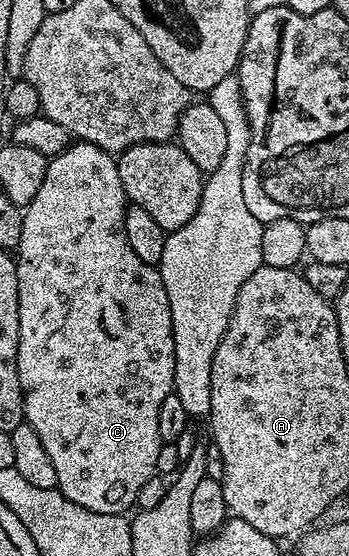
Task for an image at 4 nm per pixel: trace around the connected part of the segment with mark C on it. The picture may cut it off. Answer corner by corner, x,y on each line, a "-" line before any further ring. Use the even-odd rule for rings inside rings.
81,141
71,142
69,147
66,147
59,155
56,155
47,162
43,183
41,183
36,197
32,197
32,201
27,203
23,210
20,245
16,249
16,262
18,264
18,308
20,309
18,376
20,377
20,385
22,386
22,410
24,412
25,422
29,423
32,429
36,429
36,437
40,437
40,441
44,444
44,450
47,451
53,467
56,468
56,477
58,478
57,489
62,492
64,497
68,498
69,501
75,502
76,505
83,506
84,509
91,510
93,513
116,515
128,512
129,507
137,501
138,494
145,489
146,482
148,482
153,475
156,475
158,454
160,453
160,449
164,446
162,431
158,428
158,418
162,415
162,406
165,405
166,398
171,398
174,389
174,334
172,333
172,309
168,305
168,293
164,289
162,274
159,273
157,266
153,263
140,261
140,257
136,257
136,253
132,253
132,245
128,245
128,233
124,233
124,213
126,212
127,206
128,200
124,193
124,185
120,181
117,158
115,158
111,152
100,149
91,143
83,143

